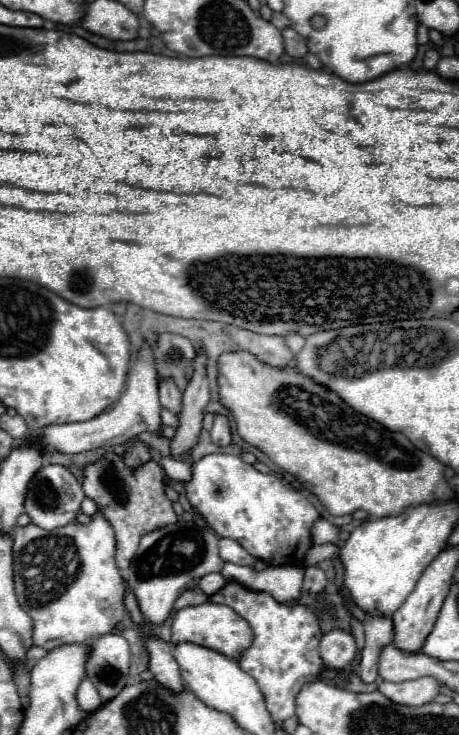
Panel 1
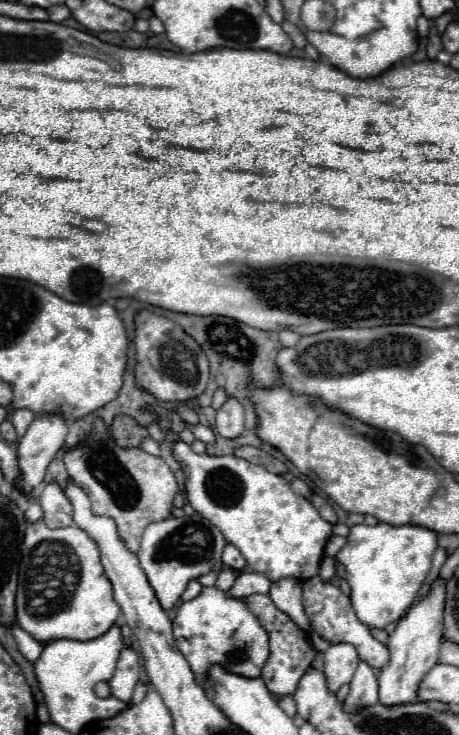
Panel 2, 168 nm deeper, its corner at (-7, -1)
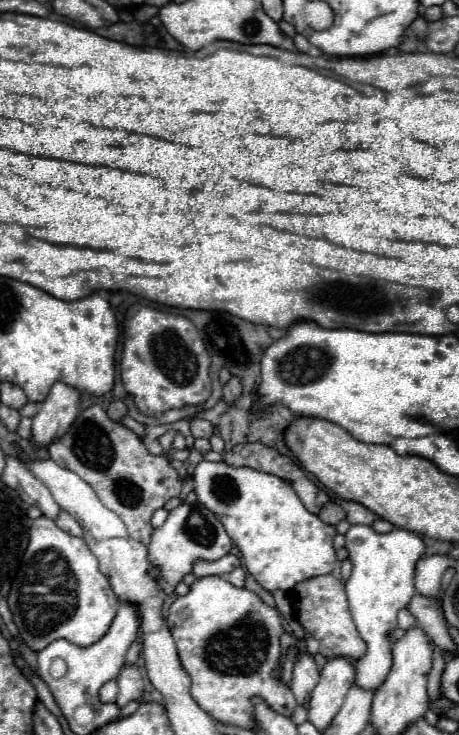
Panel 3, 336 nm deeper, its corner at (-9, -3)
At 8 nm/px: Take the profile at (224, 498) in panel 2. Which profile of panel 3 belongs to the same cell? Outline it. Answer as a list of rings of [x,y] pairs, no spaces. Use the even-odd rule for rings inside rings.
[[[202,461],[196,467],[194,473],[196,481],[196,495],[198,501],[214,511],[214,515],[224,523],[226,533],[230,535],[232,543],[240,549],[244,557],[244,565],[250,575],[268,591],[290,591],[296,583],[316,577],[316,575],[326,575],[332,573],[334,563],[336,563],[336,553],[332,547],[332,539],[336,535],[336,529],[332,525],[326,525],[324,521],[318,519],[318,515],[312,515],[306,511],[302,505],[300,497],[294,493],[294,489],[282,481],[276,475],[268,475],[250,467],[230,467],[224,461],[220,463],[210,463]]]

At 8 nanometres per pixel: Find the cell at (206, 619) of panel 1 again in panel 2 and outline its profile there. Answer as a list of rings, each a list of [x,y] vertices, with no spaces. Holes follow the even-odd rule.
[[[204,587],[196,599],[180,605],[174,619],[174,637],[180,643],[176,647],[206,687],[206,671],[212,663],[218,663],[226,671],[236,675],[260,677],[260,671],[270,653],[268,633],[262,629],[258,619],[246,609],[244,601],[226,597],[226,593],[216,587]]]

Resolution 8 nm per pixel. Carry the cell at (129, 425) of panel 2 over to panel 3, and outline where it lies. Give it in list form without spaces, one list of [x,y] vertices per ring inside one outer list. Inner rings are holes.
[[[116,399],[116,401],[112,401],[112,403],[108,405],[108,417],[110,417],[112,421],[120,421],[126,413],[128,413],[128,411],[126,411],[126,405],[124,405],[124,401],[120,401],[120,399]]]

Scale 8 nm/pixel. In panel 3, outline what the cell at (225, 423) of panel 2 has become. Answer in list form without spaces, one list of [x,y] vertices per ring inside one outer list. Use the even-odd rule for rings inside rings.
[[[230,377],[228,383],[224,385],[224,401],[228,403],[234,403],[242,393],[242,383],[240,383],[240,377]]]

